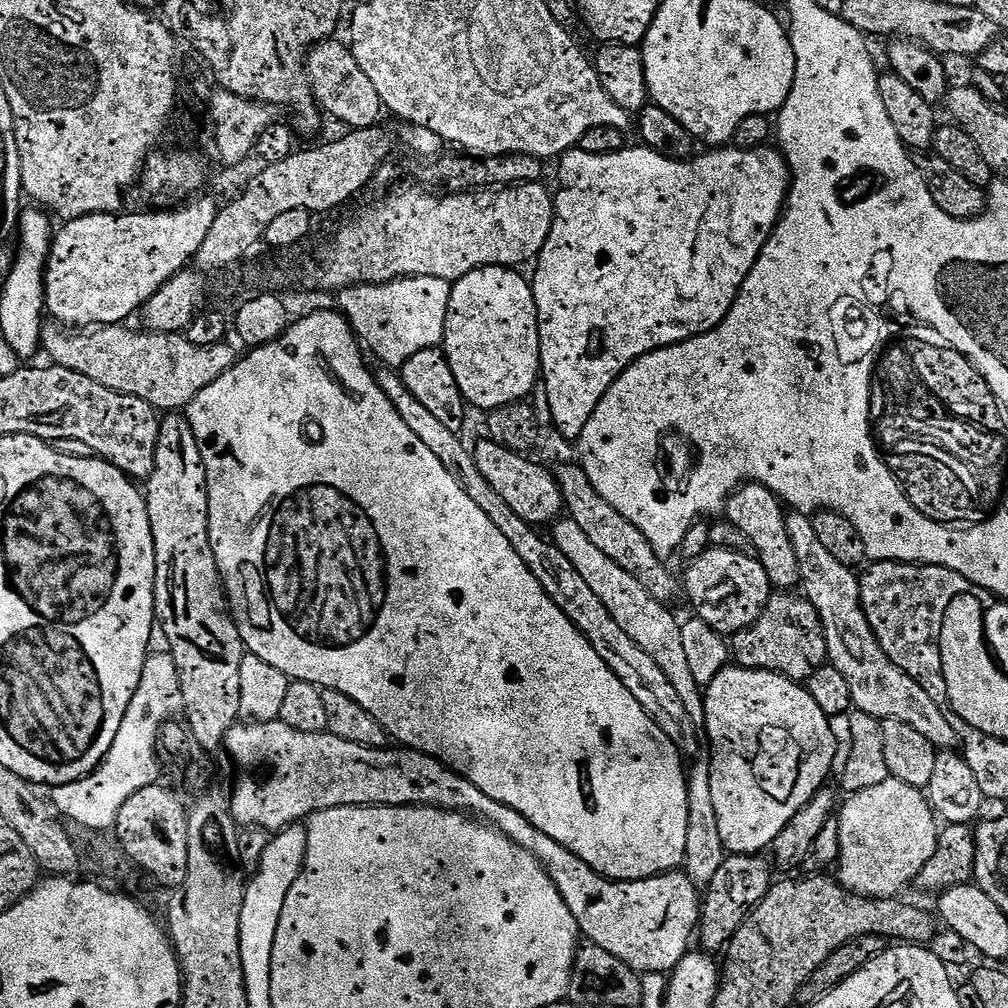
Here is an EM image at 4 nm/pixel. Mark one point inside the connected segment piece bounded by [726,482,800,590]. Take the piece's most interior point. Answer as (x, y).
(758, 512)

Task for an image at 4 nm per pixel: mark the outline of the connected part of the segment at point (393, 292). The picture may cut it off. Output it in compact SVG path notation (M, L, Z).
M407 276L405 280L391 280L389 284L358 284L354 288L343 289L339 293L339 311L348 320L348 325L356 333L357 340L369 353L373 352L381 365L399 370L418 350L439 348L444 342L446 330L446 310L452 293L452 284L442 278Z

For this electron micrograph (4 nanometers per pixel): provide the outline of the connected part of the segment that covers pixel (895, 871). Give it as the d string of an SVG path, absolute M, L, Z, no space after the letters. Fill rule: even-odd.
M889 778L882 782L881 785L873 786L866 790L858 790L856 793L847 797L848 801L841 803L838 808L838 817L840 819L840 836L841 836L841 852L838 861L838 879L844 887L852 892L858 893L859 896L874 896L877 898L896 898L901 895L900 892L908 883L915 881L919 877L922 866L926 866L926 862L930 862L930 858L934 858L934 854L940 845L940 837L942 835L941 825L938 823L938 817L932 810L932 805L928 802L928 797L923 791L914 786L908 786L906 782L898 782Z

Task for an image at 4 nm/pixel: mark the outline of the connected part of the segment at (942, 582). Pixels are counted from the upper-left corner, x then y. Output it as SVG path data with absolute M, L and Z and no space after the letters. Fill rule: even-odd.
M878 560L869 563L863 569L860 576L860 601L862 610L870 622L870 630L874 630L874 638L878 638L878 646L886 650L886 658L890 658L890 662L894 662L898 670L910 674L910 678L914 678L914 682L918 682L918 686L922 686L922 690L926 690L926 694L930 694L930 698L938 702L938 710L946 714L946 710L943 710L946 708L946 690L940 676L940 658L944 656L942 646L948 612L952 604L958 602L958 612L964 612L964 618L970 616L974 604L986 602L985 593L978 586L974 586L974 582L962 578L962 574L946 570L942 566L903 564L901 560Z

